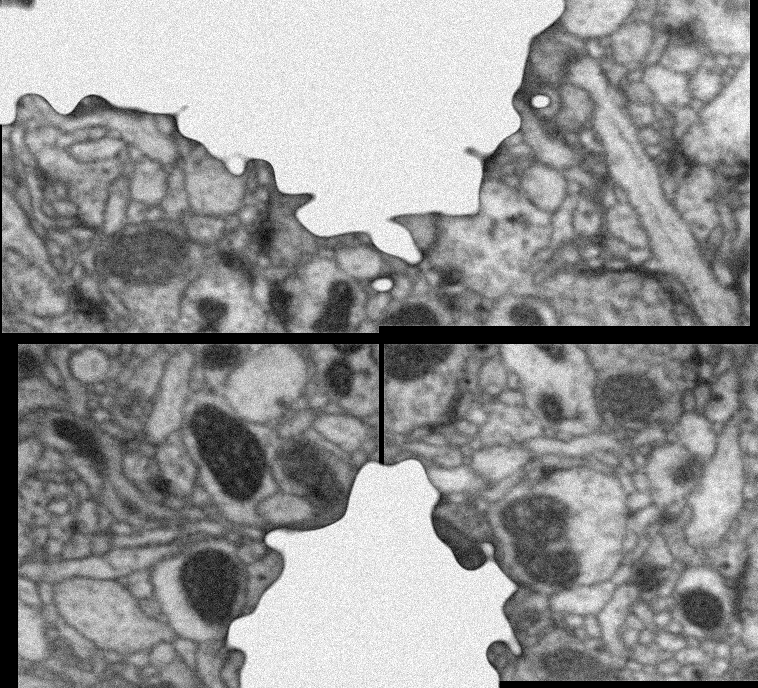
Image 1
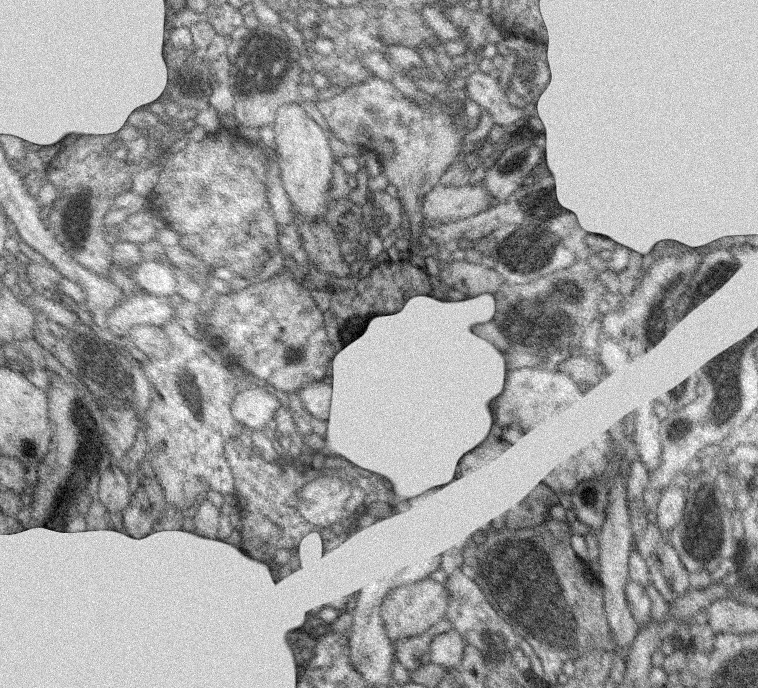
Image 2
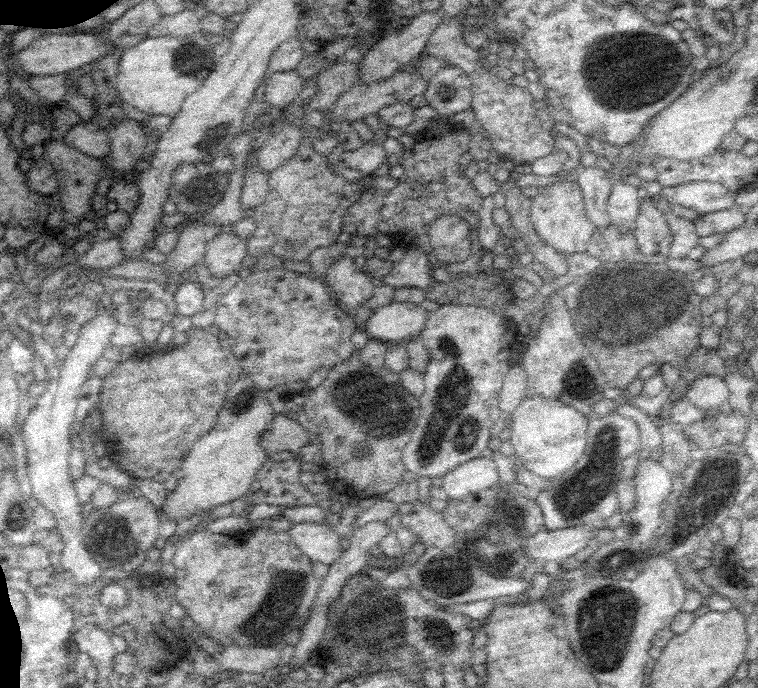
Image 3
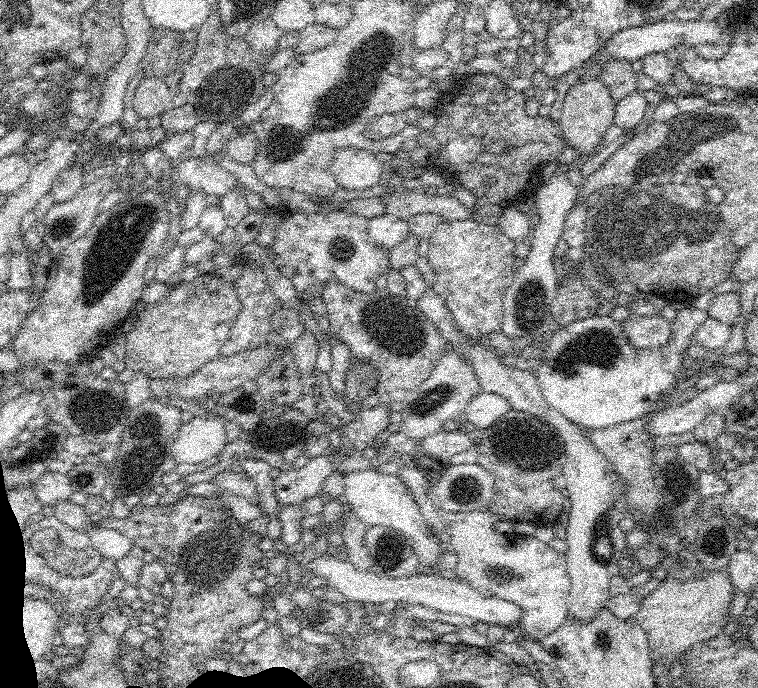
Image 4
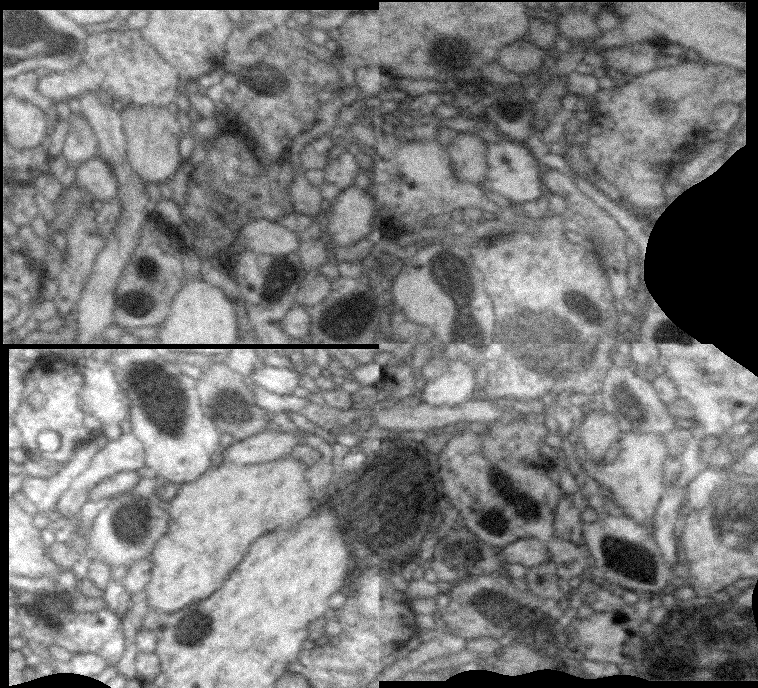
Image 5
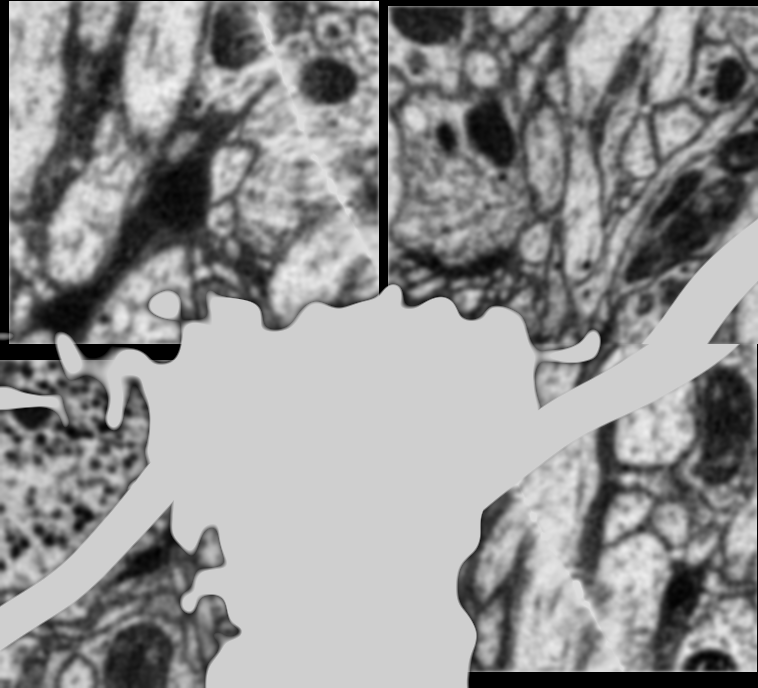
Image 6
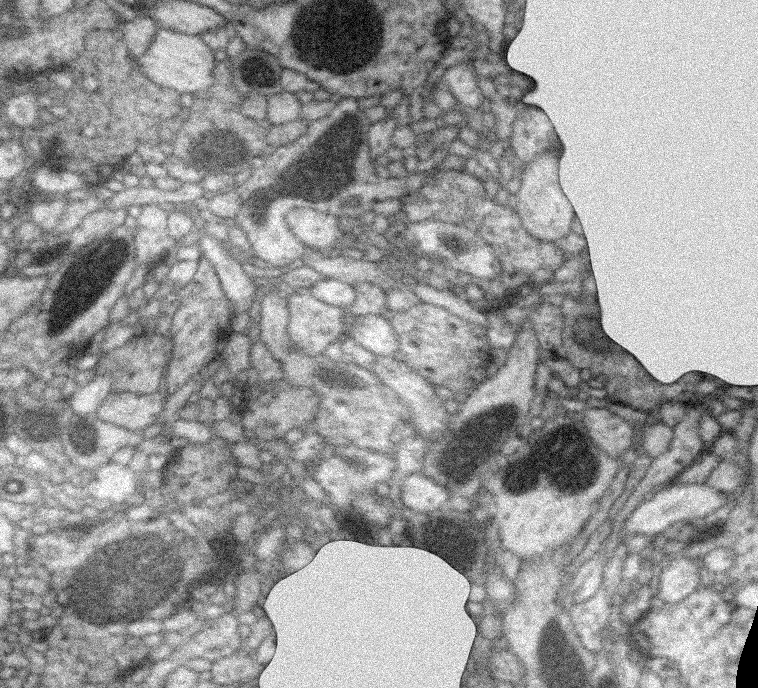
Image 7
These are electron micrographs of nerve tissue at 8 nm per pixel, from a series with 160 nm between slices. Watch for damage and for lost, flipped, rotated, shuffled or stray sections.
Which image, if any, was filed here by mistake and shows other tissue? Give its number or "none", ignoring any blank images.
6

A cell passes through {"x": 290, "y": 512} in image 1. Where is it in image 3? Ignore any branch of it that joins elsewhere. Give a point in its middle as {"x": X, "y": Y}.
{"x": 557, "y": 545}

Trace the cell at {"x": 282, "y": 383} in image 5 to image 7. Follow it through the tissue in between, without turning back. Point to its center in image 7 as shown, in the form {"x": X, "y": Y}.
{"x": 421, "y": 495}

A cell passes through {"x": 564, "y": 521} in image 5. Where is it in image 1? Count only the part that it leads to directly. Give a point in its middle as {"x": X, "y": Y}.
{"x": 609, "y": 619}

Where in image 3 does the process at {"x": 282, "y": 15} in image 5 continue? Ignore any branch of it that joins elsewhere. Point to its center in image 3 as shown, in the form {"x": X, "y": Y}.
{"x": 434, "y": 185}

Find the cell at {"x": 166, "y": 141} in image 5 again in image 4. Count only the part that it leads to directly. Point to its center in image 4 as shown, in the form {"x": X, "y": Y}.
{"x": 588, "y": 110}

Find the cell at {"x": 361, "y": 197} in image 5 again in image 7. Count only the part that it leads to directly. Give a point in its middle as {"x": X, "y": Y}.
{"x": 317, "y": 230}

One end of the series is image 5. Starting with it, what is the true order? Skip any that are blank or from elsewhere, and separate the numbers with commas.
5, 1, 3, 2, 4, 7

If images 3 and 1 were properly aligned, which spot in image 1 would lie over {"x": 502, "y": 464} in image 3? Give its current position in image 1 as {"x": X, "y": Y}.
{"x": 302, "y": 426}

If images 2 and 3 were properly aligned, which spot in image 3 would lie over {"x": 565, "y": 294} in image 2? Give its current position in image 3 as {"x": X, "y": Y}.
{"x": 505, "y": 561}

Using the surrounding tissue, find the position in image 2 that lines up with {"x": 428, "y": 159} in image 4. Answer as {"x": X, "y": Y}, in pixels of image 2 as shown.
{"x": 284, "y": 465}

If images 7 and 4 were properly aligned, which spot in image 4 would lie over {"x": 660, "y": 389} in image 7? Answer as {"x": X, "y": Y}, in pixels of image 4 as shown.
{"x": 708, "y": 279}

